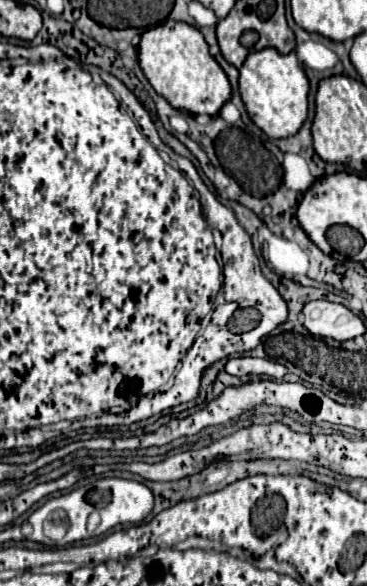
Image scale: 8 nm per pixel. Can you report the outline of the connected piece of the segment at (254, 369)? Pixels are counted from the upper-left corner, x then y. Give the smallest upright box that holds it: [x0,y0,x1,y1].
[225,357,287,379]

